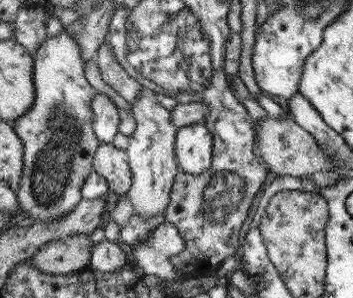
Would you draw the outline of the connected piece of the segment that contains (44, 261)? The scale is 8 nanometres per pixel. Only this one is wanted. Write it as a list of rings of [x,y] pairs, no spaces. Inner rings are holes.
[[[74,234],[50,241],[30,258],[29,265],[48,275],[68,275],[89,266],[88,234]]]

